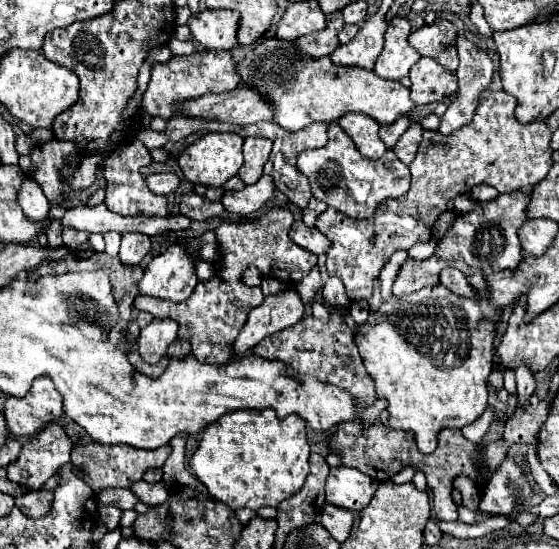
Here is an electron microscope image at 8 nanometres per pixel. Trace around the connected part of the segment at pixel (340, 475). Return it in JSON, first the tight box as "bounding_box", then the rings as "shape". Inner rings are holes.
{"bounding_box":[325,465,379,513],"shape":[[[339,465],[339,467],[333,467],[327,477],[325,495],[329,503],[359,513],[375,495],[377,487],[379,483],[363,475],[359,469]]]}

